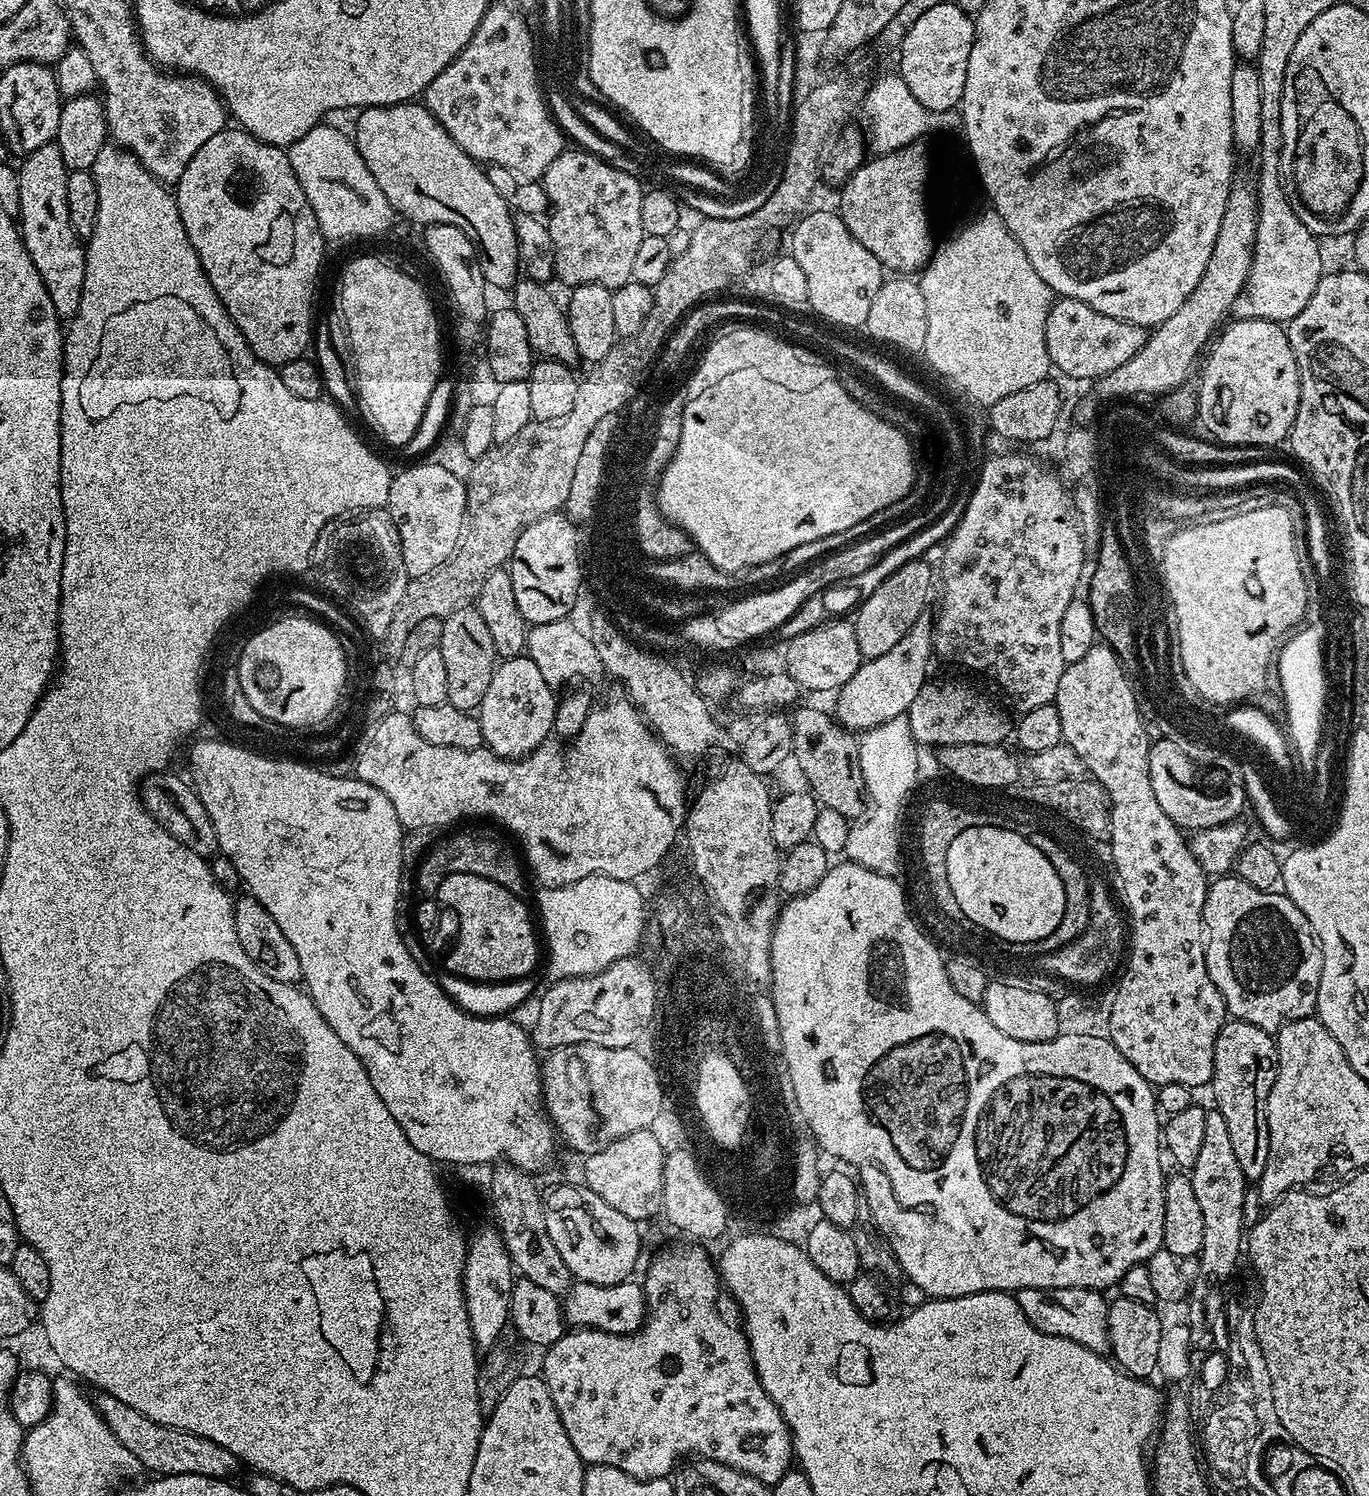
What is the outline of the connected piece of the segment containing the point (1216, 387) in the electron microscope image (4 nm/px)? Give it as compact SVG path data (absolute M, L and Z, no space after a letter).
M1233 319L1231 323L1215 337L1207 353L1208 361L1206 356L1204 369L1203 364L1199 369L1200 384L1196 394L1199 423L1204 423L1205 430L1213 432L1208 434L1221 444L1276 444L1291 433L1300 397L1298 366L1294 362L1294 350L1290 350L1288 333L1275 320Z

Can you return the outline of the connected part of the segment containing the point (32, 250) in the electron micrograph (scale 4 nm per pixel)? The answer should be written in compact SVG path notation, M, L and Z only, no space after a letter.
M54 142L38 146L38 150L23 157L21 164L24 165L18 168L20 237L26 246L26 254L30 254L30 262L34 262L34 270L38 270L42 278L42 286L46 286L46 294L50 294L57 316L71 318L82 302L86 248L74 226L70 226L70 210L66 210L66 178L70 170L62 162L62 152Z

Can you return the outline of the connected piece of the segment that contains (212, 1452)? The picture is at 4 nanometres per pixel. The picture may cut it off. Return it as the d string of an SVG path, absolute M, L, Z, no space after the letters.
M100 1392L97 1397L95 1397L94 1403L100 1417L110 1427L111 1433L122 1442L122 1446L126 1450L130 1450L130 1454L134 1454L134 1458L138 1458L141 1469L147 1470L149 1468L152 1471L149 1473L156 1476L202 1474L206 1478L214 1478L215 1480L232 1478L232 1475L235 1474L238 1461L234 1454L230 1454L230 1450L226 1450L226 1446L218 1446L218 1442L210 1442L210 1438L202 1438L202 1434L190 1434L186 1430L162 1426L158 1422L146 1418L146 1414L138 1414L138 1410L134 1410L134 1406L130 1406L126 1402L121 1402L120 1399L114 1398L105 1392Z

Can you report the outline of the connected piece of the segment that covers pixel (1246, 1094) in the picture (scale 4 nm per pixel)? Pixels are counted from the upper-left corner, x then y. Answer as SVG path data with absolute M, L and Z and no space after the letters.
M1229 1019L1222 1026L1222 1030L1216 1039L1214 1046L1214 1070L1212 1071L1212 1083L1210 1091L1216 1099L1215 1111L1226 1118L1226 1127L1230 1134L1230 1143L1234 1145L1234 1154L1238 1157L1238 1166L1242 1166L1242 1174L1245 1181L1259 1182L1262 1178L1262 1170L1266 1170L1266 1154L1270 1146L1268 1137L1268 1099L1270 1090L1276 1081L1276 1042L1273 1033L1262 1030L1245 1020Z

